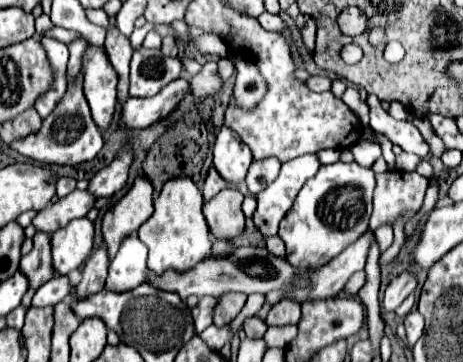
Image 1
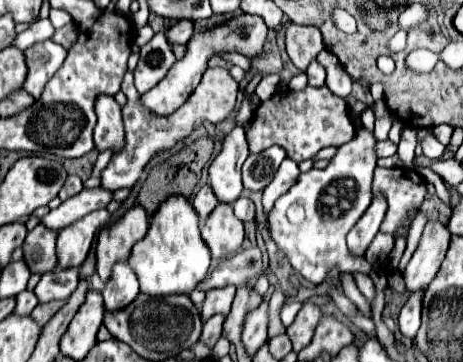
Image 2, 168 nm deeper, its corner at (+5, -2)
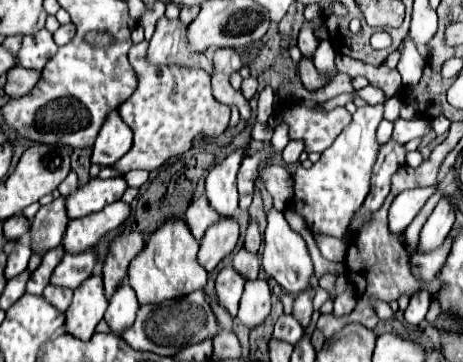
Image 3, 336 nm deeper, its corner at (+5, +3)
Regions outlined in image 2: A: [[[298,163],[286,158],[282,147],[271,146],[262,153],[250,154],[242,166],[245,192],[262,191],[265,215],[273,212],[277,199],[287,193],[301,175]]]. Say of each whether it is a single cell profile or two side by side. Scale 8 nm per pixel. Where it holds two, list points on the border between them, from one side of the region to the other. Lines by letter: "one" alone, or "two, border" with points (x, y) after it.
A: two, border (286, 158), (276, 168), (272, 178), (262, 189), (262, 192)

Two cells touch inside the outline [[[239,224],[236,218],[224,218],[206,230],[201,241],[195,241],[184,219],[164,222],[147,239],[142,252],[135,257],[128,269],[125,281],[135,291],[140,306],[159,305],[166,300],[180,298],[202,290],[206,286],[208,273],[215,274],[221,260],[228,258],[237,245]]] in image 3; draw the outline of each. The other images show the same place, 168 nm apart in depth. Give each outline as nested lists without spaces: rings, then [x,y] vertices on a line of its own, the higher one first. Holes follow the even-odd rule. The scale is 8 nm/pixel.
[[[224,218],[211,225],[206,230],[197,254],[197,261],[207,273],[216,272],[221,260],[228,258],[237,245],[239,238],[239,224],[236,218]]]
[[[184,219],[164,222],[147,239],[142,252],[135,257],[128,269],[125,281],[135,291],[140,306],[159,305],[166,300],[180,298],[202,290],[206,286],[208,273],[197,261],[200,241],[195,241]]]

